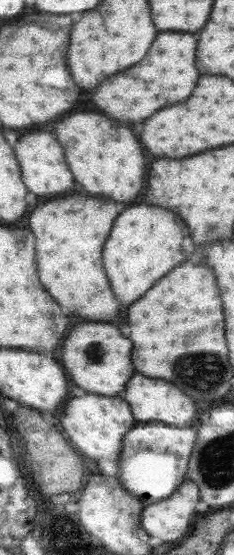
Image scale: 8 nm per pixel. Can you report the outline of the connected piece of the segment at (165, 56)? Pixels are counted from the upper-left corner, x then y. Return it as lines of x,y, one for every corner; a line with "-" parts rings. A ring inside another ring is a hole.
164,32
158,34
158,42
154,42
154,50
146,56
146,62
140,62
138,66
132,66
130,70
124,70
122,74
114,74
114,78
108,78
98,86
98,90
92,90
92,102
102,108
108,116
116,120
130,120
130,122
142,122
150,118
156,110
162,110
164,106
184,102
198,82
198,70
196,70
196,38
192,34
178,34
178,32

